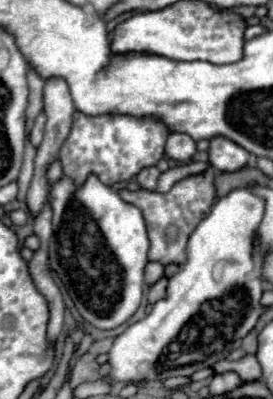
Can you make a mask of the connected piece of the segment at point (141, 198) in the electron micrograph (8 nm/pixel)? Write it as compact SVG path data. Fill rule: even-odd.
M208 168L202 174L188 176L180 182L176 182L172 186L172 190L166 192L166 194L148 192L148 190L136 190L136 192L120 190L120 198L128 204L134 204L144 214L146 228L148 228L148 238L150 238L150 250L148 250L150 260L156 260L164 266L166 264L184 264L186 262L186 242L188 242L190 234L194 232L196 224L202 222L202 218L206 218L206 214L210 212L210 208L216 200L214 176L216 176L216 170ZM170 226L176 228L172 240L170 240Z

